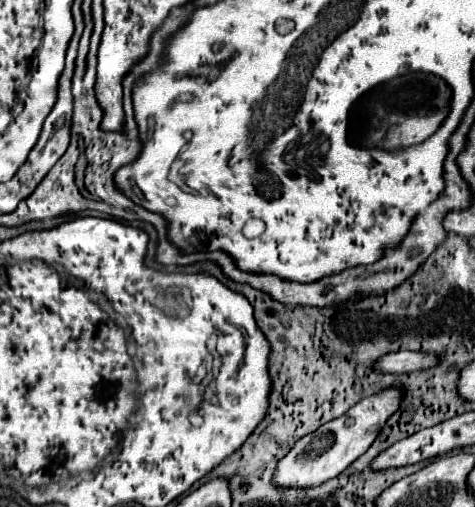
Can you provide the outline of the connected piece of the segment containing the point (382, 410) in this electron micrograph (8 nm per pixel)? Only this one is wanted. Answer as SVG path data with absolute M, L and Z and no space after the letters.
M385 388L381 390L381 394L373 394L357 402L341 418L323 424L313 434L307 434L291 448L291 452L285 458L281 458L281 462L277 464L273 482L277 486L307 488L339 476L351 462L355 462L361 454L369 450L369 446L375 442L385 422L395 414L395 410L401 408L401 398L405 398L405 390Z

